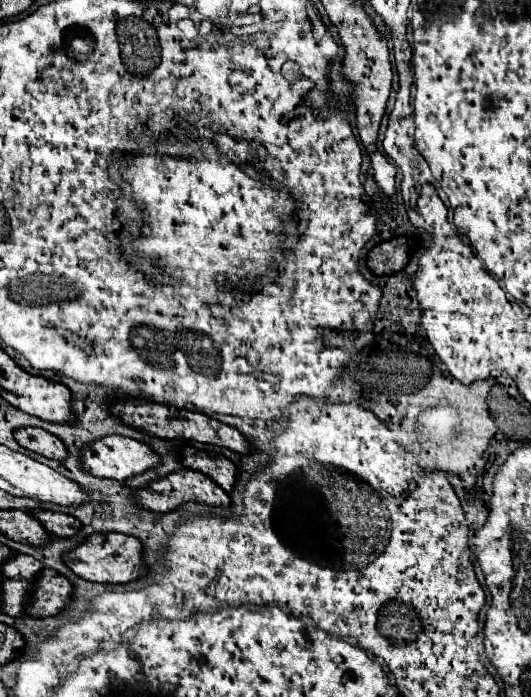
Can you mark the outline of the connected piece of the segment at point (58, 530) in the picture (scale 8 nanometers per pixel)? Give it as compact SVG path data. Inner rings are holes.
M34 509L32 511L34 517L38 517L38 521L46 527L48 533L56 535L56 537L72 537L80 531L82 523L66 513L54 513L54 511L42 511L42 509Z

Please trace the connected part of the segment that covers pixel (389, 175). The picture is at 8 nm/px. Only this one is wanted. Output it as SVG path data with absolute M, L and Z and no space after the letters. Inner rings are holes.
M370 149L370 157L372 157L372 169L374 169L374 179L376 183L382 187L382 191L392 197L396 193L396 167L382 155L382 153L376 153L376 149Z

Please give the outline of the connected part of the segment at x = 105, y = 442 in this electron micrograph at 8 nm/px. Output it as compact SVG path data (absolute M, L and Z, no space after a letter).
M108 435L102 437L90 445L86 445L86 449L82 451L82 467L86 471L90 471L96 477L108 477L108 479L116 479L116 481L124 481L128 477L140 475L148 469L156 469L162 465L160 455L142 441L130 439L130 437L122 437L122 435Z

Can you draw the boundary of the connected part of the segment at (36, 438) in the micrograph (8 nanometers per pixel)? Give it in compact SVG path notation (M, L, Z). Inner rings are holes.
M22 427L16 431L16 441L28 449L34 451L38 455L44 455L48 459L56 459L62 461L66 457L66 445L62 443L62 439L58 439L56 435L50 435L44 429L34 429L34 427Z

